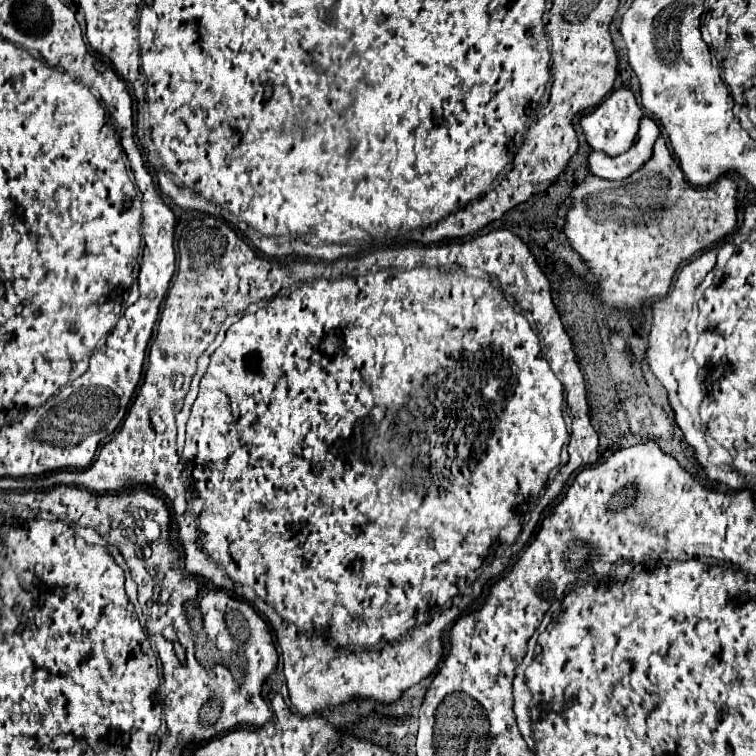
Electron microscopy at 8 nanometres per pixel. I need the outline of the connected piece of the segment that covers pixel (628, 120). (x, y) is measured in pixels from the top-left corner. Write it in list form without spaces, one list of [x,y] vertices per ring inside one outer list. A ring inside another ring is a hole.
[[[617,89],[593,113],[581,119],[581,127],[587,135],[587,143],[595,151],[605,151],[607,155],[619,155],[623,151],[629,151],[629,147],[635,143],[641,117],[643,117],[643,111],[637,105],[635,95],[629,89]]]

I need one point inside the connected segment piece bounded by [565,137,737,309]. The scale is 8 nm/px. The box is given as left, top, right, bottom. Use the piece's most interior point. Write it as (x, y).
(634, 233)

